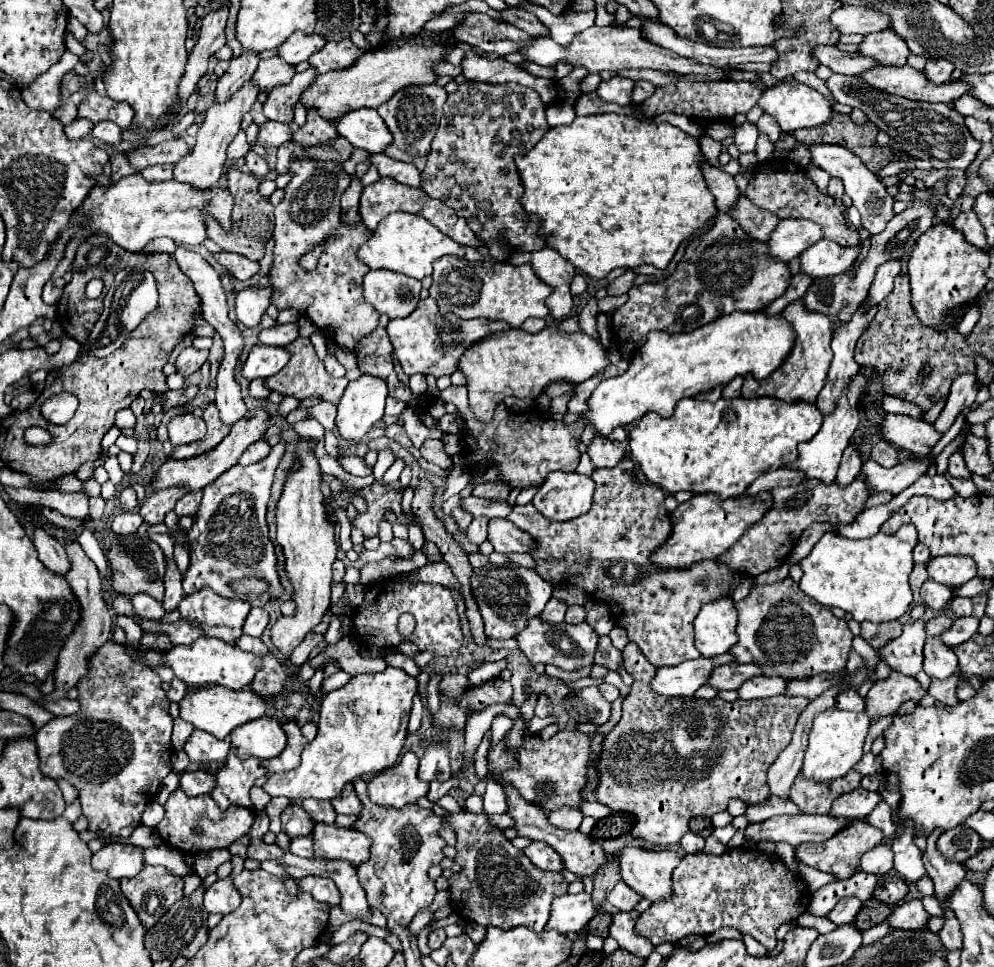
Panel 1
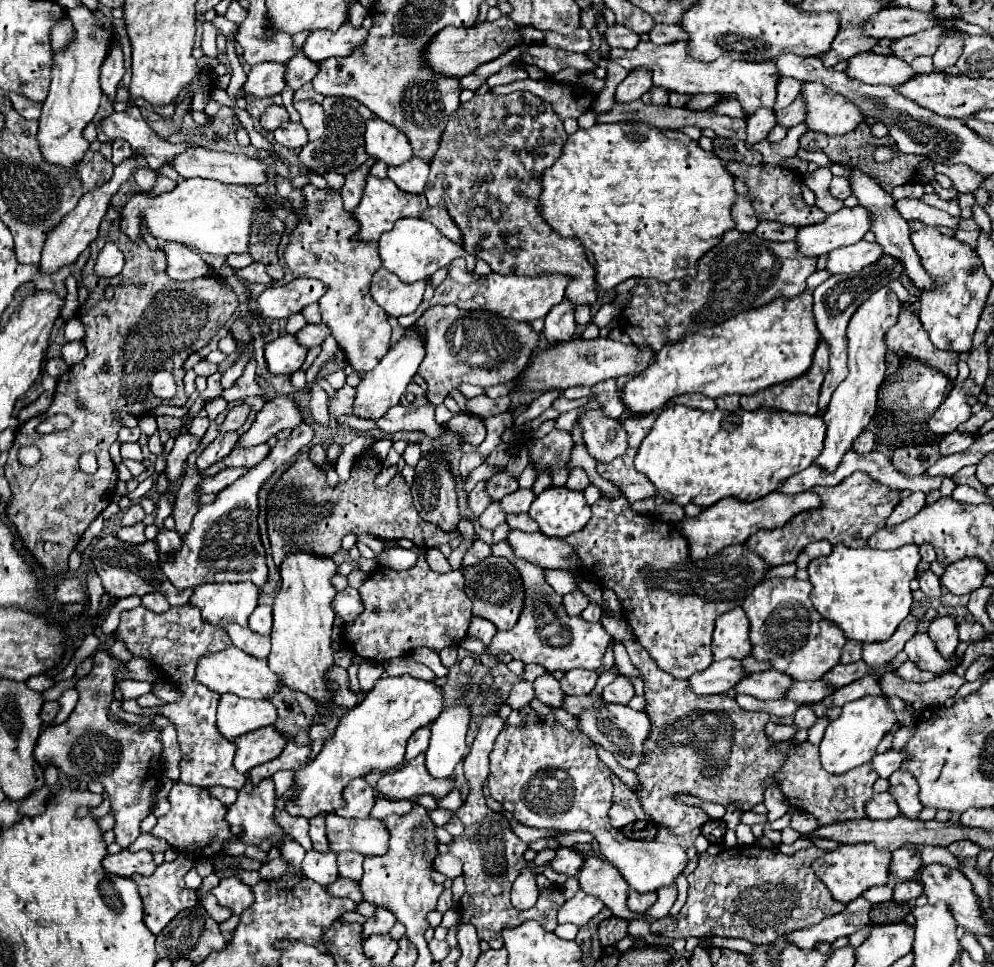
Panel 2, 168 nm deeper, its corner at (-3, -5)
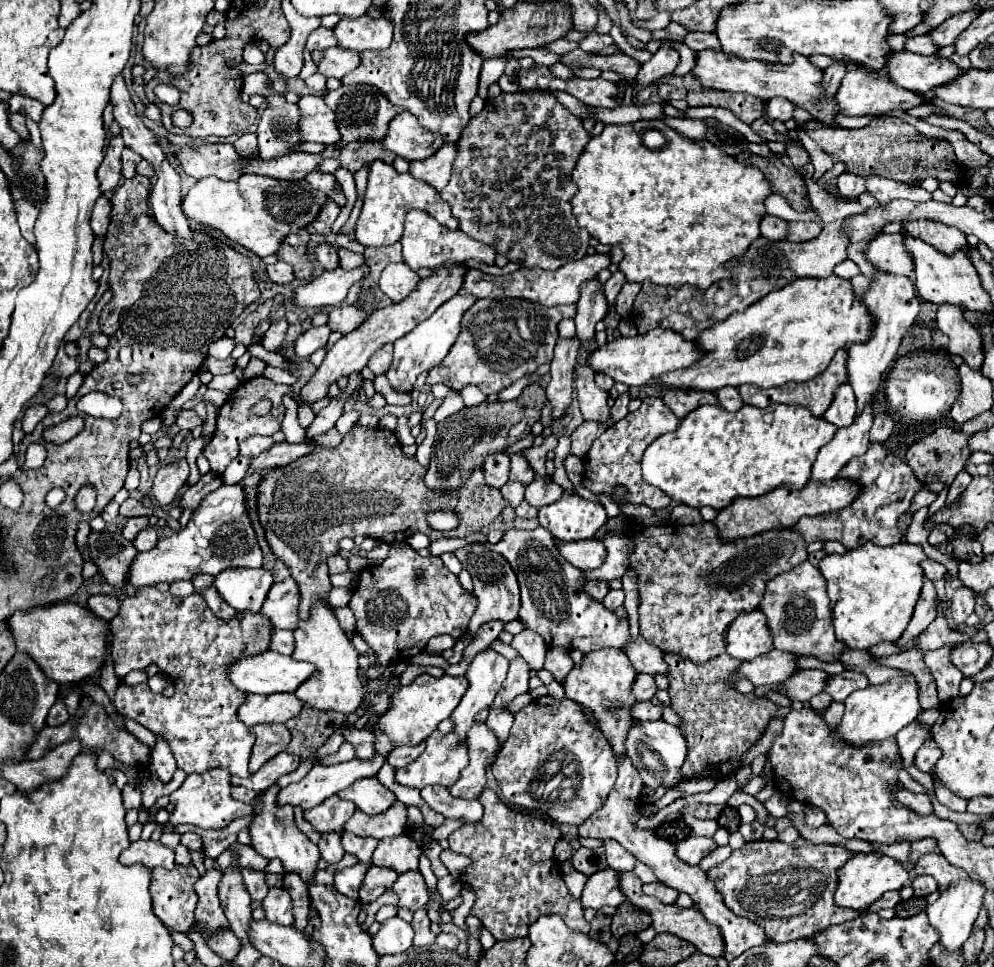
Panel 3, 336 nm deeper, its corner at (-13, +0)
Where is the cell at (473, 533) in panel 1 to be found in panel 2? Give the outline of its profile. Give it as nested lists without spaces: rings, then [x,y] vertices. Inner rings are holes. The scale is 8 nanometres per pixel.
[[[490,502],[490,506],[480,514],[480,524],[484,526],[484,528],[488,528],[488,530],[494,530],[498,524],[502,524],[504,520],[506,520],[506,512],[502,510],[502,506],[500,506],[500,502]]]

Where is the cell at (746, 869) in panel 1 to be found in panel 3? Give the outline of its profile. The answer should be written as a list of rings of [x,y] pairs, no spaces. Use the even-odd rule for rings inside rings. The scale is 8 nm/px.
[[[798,839],[792,845],[782,841],[748,841],[732,851],[724,863],[712,867],[708,879],[716,885],[730,911],[760,925],[766,937],[774,941],[792,941],[858,917],[858,911],[834,905],[836,871],[852,855],[844,847],[814,845],[806,839]]]

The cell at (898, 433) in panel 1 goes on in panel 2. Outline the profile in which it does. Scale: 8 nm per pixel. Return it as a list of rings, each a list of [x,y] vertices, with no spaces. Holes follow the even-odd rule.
[[[952,432],[948,436],[944,436],[940,440],[940,454],[942,456],[950,456],[956,452],[966,452],[976,440],[976,434],[960,434],[960,432]]]

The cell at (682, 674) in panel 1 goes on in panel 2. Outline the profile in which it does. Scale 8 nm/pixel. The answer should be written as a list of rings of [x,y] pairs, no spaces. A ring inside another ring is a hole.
[[[726,658],[720,662],[712,662],[704,672],[694,674],[688,678],[690,688],[704,696],[704,694],[724,694],[730,688],[734,688],[748,672],[742,668],[742,660]]]

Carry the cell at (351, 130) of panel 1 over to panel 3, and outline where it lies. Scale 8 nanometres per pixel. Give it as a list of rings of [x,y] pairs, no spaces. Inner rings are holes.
[[[408,111],[400,113],[390,121],[386,137],[382,139],[382,145],[386,151],[392,151],[406,161],[414,159],[428,159],[436,153],[436,149],[442,145],[442,137],[422,129],[418,125],[418,119],[410,115]]]

